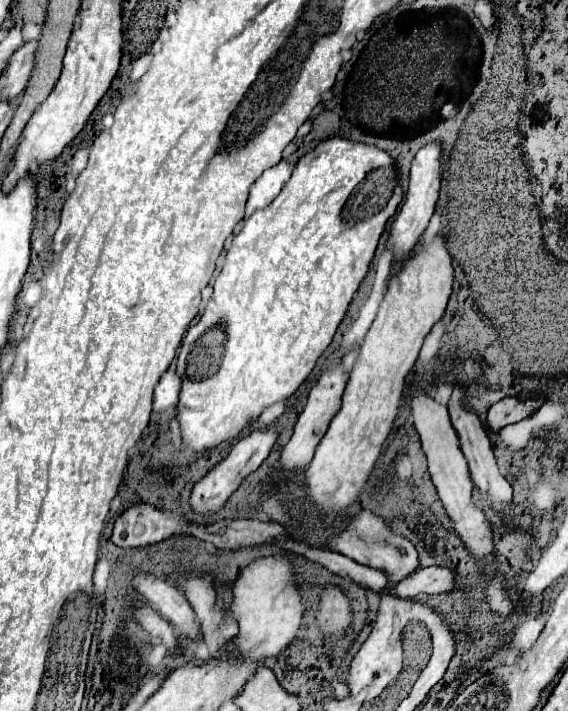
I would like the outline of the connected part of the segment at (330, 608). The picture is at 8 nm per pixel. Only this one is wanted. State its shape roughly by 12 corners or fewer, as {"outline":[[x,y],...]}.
{"outline":[[326,586],[316,620],[326,636],[348,628],[350,604]]}

